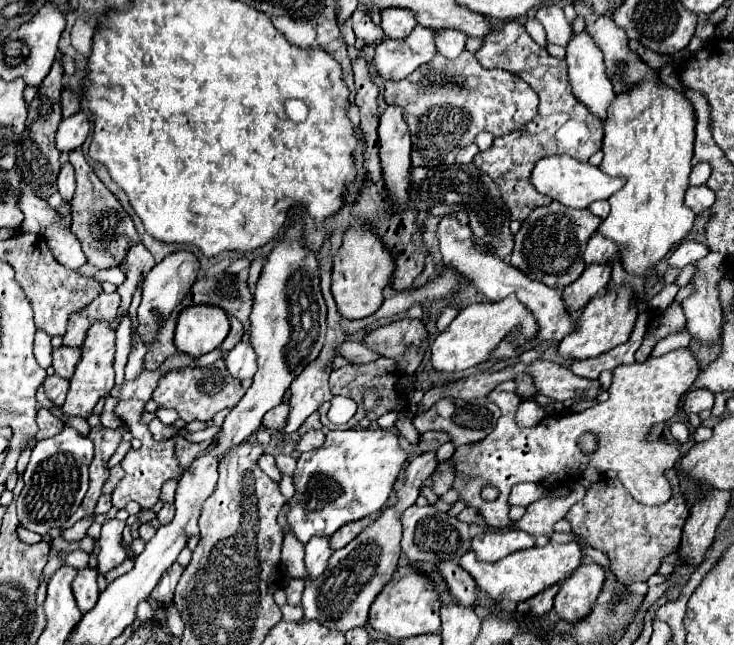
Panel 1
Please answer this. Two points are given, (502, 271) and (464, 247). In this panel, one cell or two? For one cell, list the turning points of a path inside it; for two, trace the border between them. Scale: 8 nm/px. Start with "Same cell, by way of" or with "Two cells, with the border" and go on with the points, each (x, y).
Same cell, by way of (478, 271)

